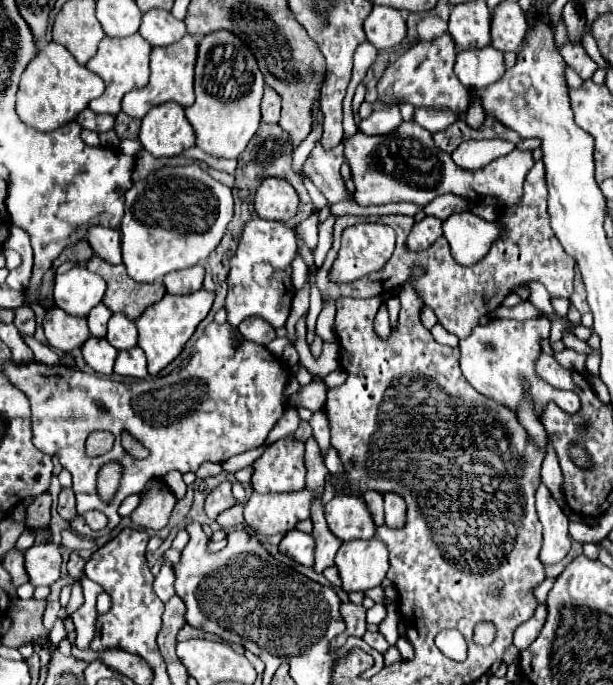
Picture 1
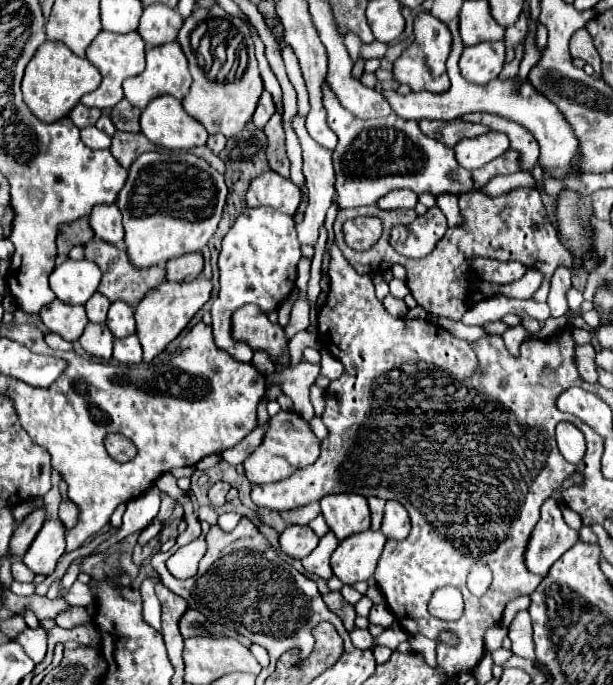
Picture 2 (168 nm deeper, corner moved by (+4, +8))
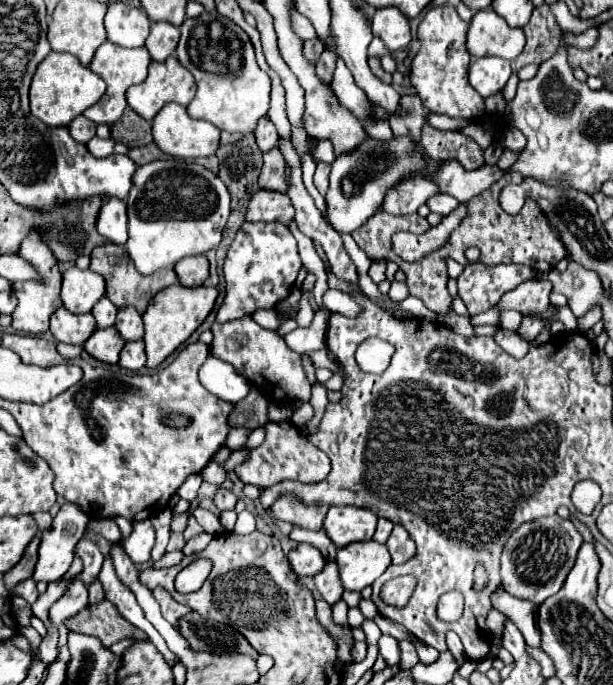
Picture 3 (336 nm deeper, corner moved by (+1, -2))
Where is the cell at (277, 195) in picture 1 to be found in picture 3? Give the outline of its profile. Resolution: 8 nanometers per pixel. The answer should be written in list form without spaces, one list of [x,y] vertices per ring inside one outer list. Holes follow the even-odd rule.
[[[261,189],[251,197],[247,221],[279,221],[289,225],[293,221],[293,205],[285,193]]]

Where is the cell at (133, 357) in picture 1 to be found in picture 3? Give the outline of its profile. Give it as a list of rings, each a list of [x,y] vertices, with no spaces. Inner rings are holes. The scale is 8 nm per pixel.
[[[143,341],[125,343],[125,347],[121,351],[119,365],[123,369],[129,369],[129,371],[141,371],[145,367],[145,347],[143,347]]]

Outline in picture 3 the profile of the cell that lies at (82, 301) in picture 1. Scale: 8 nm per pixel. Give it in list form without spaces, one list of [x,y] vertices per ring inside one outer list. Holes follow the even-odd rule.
[[[71,267],[63,273],[61,301],[71,313],[89,313],[93,305],[105,295],[105,279],[93,271]]]

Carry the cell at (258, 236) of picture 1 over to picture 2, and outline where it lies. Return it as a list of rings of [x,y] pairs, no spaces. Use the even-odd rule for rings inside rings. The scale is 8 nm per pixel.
[[[246,207],[228,235],[222,241],[222,251],[218,257],[220,267],[220,293],[214,301],[212,313],[212,335],[214,345],[224,353],[230,353],[236,361],[250,363],[252,353],[248,347],[234,343],[230,337],[230,315],[244,303],[258,305],[264,313],[278,307],[294,289],[296,281],[296,265],[300,261],[300,243],[294,231],[294,219],[278,213],[270,207]]]

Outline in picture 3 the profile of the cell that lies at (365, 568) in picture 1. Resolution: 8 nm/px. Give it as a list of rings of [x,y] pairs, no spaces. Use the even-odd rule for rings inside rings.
[[[361,541],[337,551],[339,577],[345,591],[363,591],[391,565],[387,545],[377,541]]]

